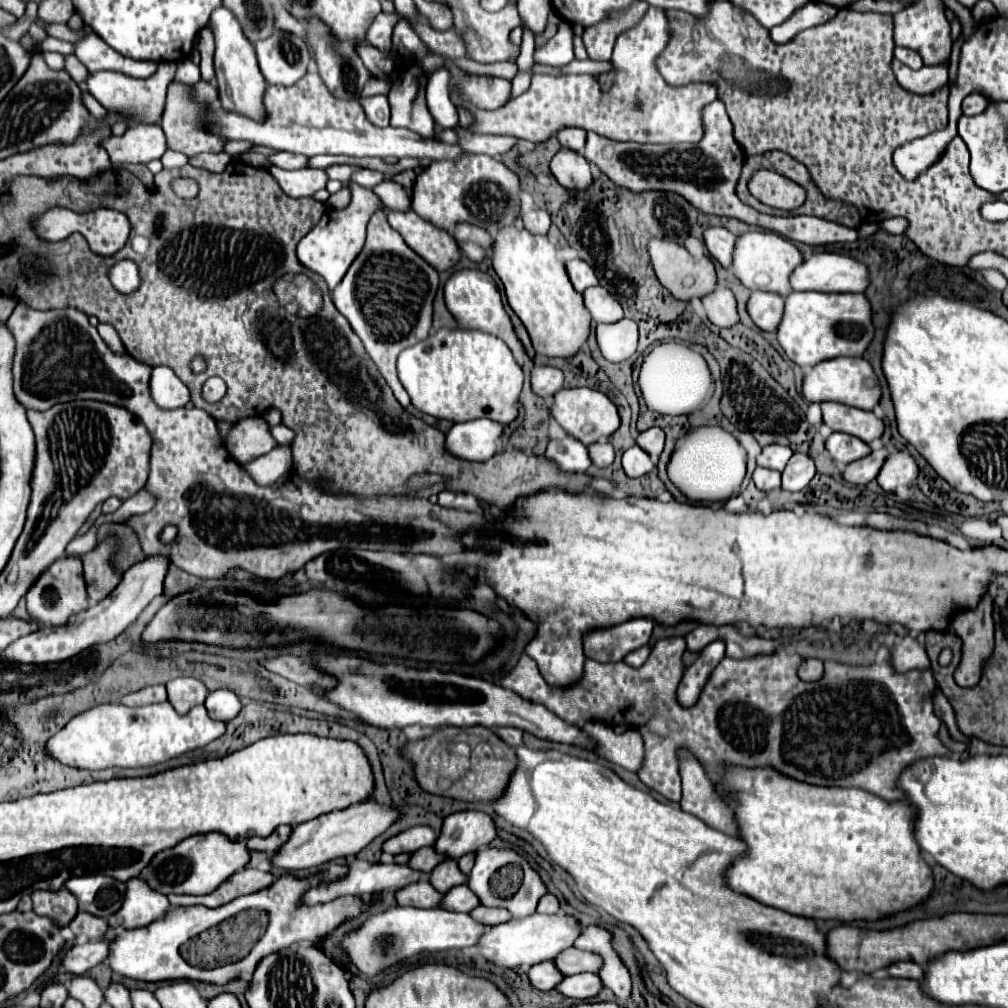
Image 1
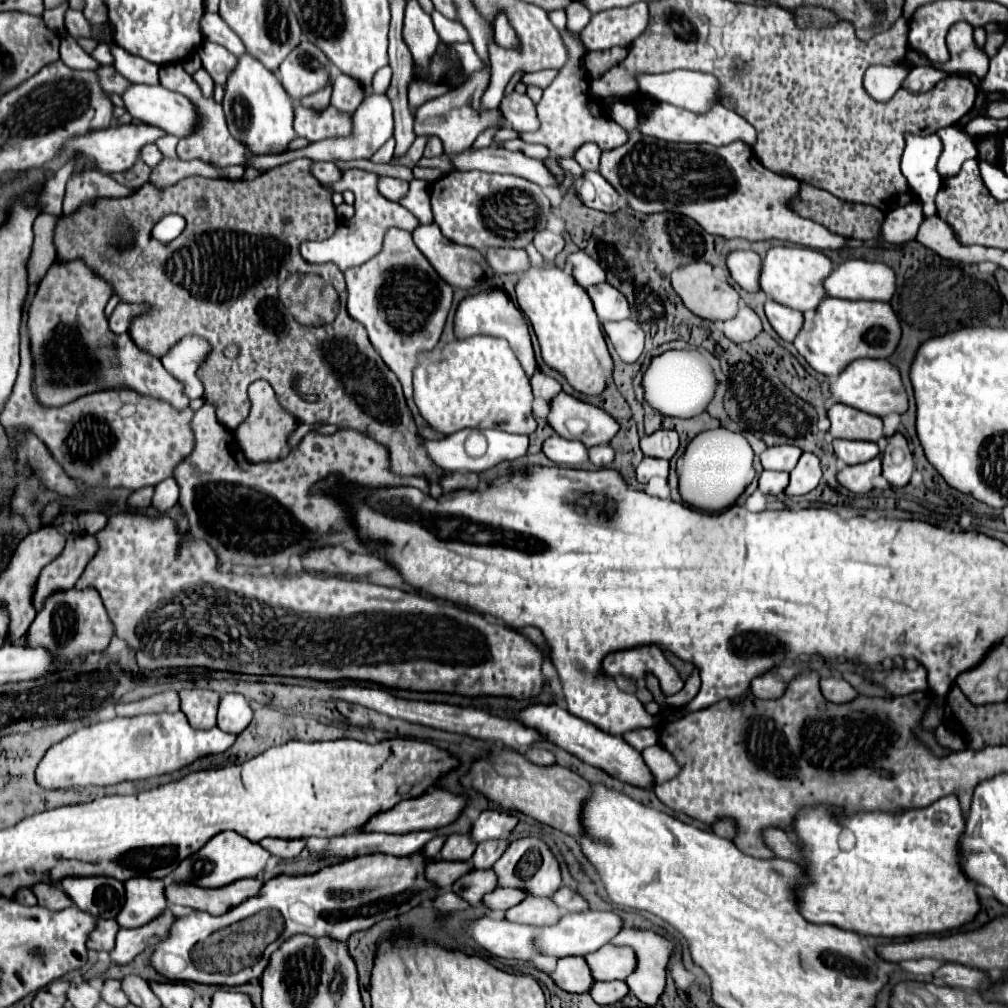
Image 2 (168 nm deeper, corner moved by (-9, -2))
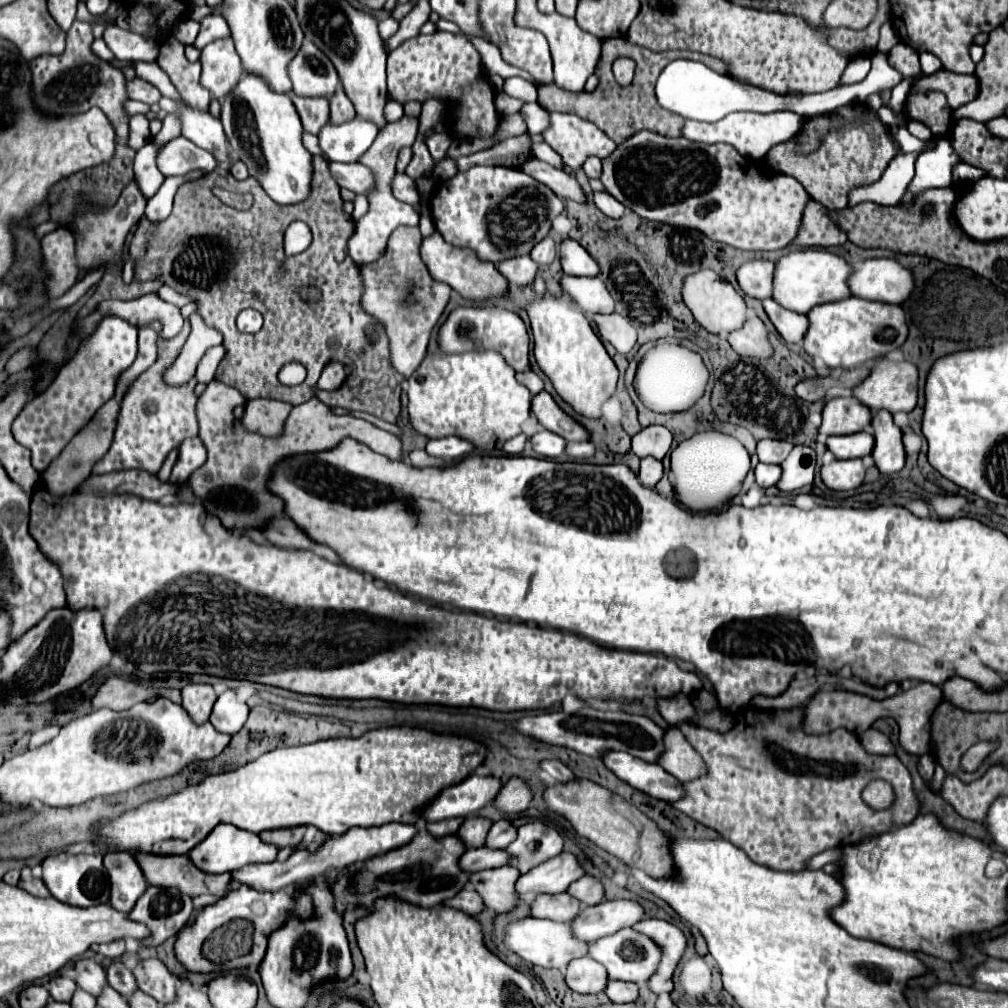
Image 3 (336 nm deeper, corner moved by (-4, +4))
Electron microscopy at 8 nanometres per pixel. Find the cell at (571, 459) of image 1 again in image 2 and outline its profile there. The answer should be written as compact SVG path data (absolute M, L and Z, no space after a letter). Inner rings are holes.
M552 435L542 445L544 455L562 467L576 467L588 461L588 449L580 441L568 441L560 435Z

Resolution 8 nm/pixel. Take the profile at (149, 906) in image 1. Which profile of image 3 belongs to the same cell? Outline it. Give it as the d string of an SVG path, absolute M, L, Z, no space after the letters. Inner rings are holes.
M107 853L103 865L109 871L111 879L111 907L123 913L129 913L135 907L135 901L147 891L145 875L131 853Z

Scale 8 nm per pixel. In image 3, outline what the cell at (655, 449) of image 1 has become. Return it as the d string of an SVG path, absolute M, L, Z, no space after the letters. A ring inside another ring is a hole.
M651 425L641 429L637 435L633 435L633 453L637 457L655 457L663 459L665 453L669 451L673 441L673 435L669 429L661 425Z

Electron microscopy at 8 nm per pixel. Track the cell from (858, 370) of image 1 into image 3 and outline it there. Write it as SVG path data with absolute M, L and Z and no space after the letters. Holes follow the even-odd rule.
M879 357L871 365L871 375L867 375L867 379L855 385L851 389L851 395L863 405L867 405L873 413L879 409L885 409L889 413L909 413L917 405L917 367L909 361L891 361L887 357Z

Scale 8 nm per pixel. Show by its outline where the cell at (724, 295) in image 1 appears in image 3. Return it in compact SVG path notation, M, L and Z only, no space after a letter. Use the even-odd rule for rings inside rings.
M749 313L741 329L735 329L727 335L727 341L739 355L767 359L773 353L769 339L767 339L767 329L763 321L753 313Z

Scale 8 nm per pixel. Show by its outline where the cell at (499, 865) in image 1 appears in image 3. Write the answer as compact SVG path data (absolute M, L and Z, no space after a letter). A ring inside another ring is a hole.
M535 821L521 825L517 839L505 851L511 857L511 865L519 869L519 873L527 873L535 865L559 855L563 851L563 839L555 829Z

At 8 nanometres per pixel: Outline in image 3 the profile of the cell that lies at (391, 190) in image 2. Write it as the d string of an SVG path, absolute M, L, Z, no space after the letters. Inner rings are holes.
M397 173L391 181L391 191L395 195L395 199L409 203L409 205L417 205L419 203L419 195L417 195L417 185L411 177L407 177L405 173Z

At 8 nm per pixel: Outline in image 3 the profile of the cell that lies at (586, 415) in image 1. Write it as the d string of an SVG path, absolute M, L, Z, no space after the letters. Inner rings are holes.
M541 391L539 395L533 397L531 409L533 409L537 421L545 429L561 435L565 441L585 441L585 439L589 439L589 431L581 423L577 423L571 415L567 415L547 391Z

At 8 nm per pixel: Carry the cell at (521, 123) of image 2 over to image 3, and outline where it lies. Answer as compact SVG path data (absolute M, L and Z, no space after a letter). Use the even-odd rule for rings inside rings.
M525 103L525 111L521 111L521 117L527 123L529 133L541 133L549 125L549 113L539 103Z

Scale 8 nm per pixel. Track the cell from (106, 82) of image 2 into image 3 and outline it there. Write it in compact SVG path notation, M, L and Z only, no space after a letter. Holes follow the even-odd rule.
M135 77L133 81L127 81L127 97L135 99L135 101L143 101L147 105L153 105L159 101L161 93L151 83Z

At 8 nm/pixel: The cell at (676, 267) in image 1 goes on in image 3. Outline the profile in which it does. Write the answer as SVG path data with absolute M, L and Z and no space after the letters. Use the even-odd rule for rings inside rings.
M701 269L697 273L691 273L683 281L683 301L691 309L693 317L711 333L729 333L733 329L739 329L747 319L747 307L743 297L733 289L729 281L719 277L711 269Z

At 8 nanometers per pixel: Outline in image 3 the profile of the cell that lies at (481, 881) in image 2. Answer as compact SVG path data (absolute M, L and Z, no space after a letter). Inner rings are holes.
M511 865L497 867L497 869L485 869L479 873L469 875L469 885L481 895L487 909L495 913L511 911L515 905L515 881L519 877L519 871Z

